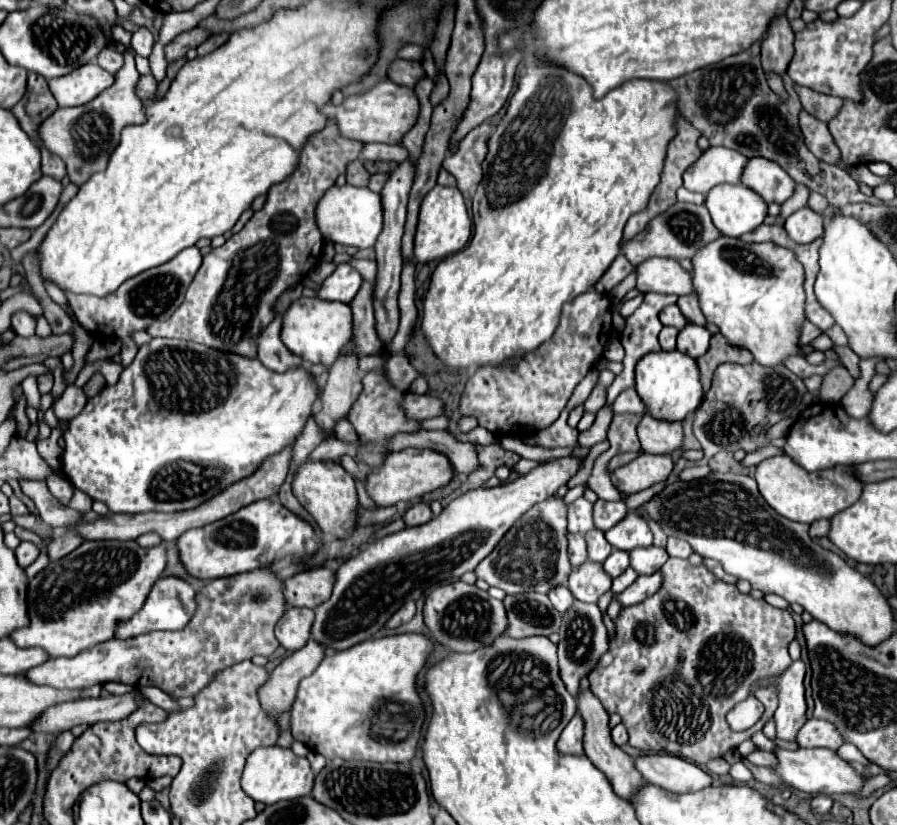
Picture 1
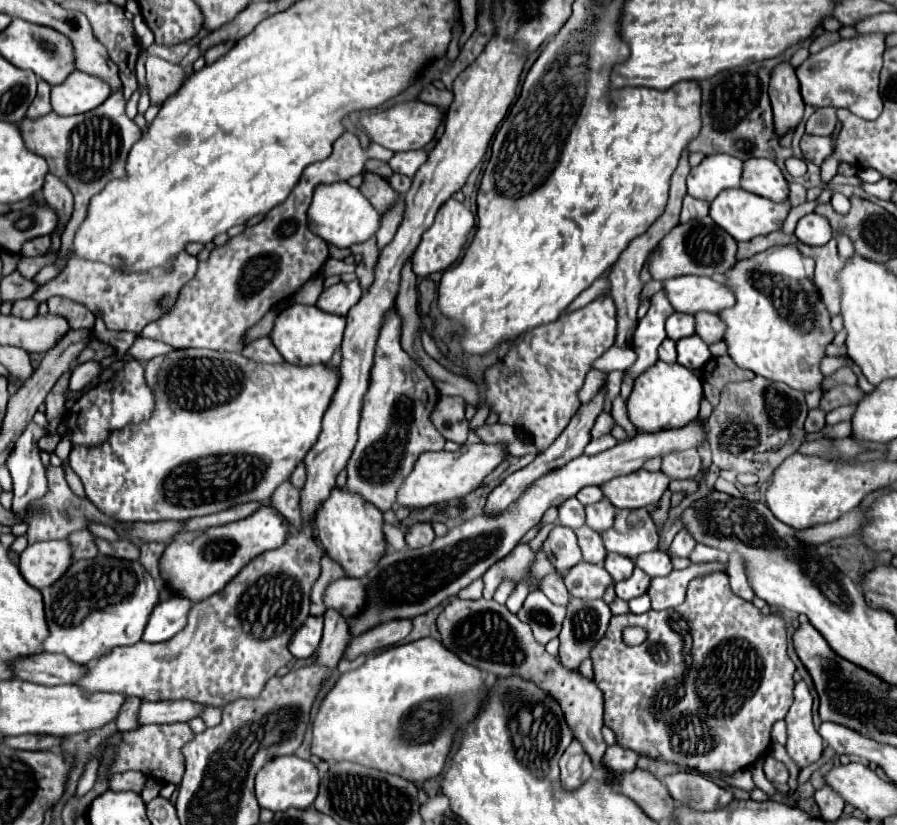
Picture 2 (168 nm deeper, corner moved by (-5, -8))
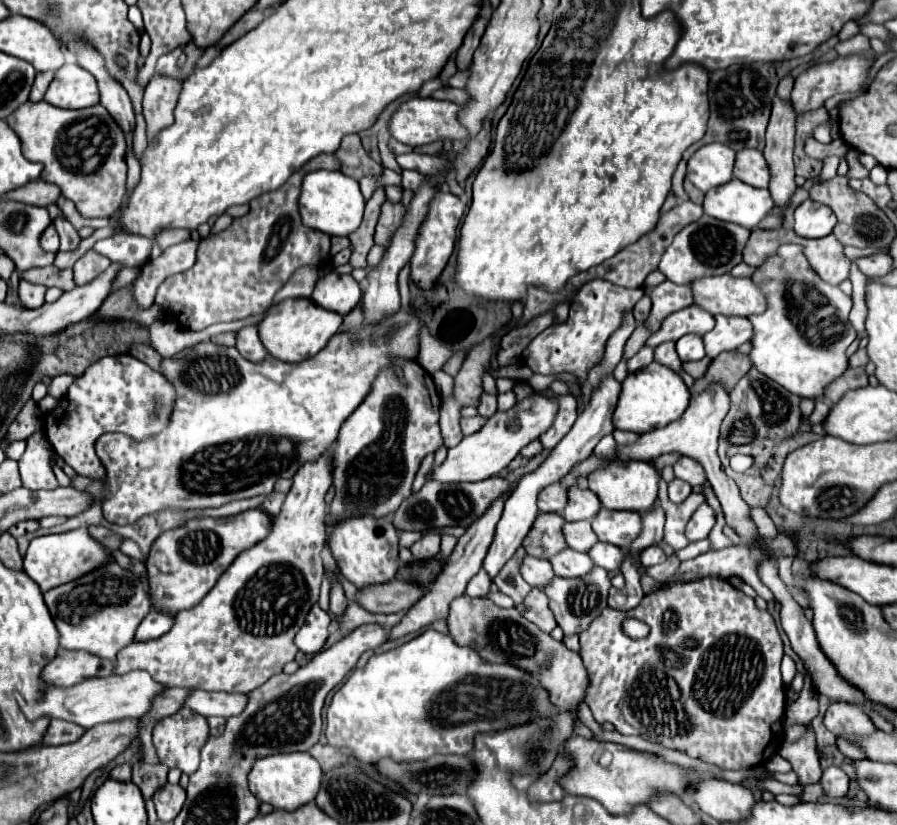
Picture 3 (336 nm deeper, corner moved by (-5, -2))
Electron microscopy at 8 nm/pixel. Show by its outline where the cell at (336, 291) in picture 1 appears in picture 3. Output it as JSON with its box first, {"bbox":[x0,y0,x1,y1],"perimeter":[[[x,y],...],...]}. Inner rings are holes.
{"bbox":[311,272,361,316],"perimeter":[[[329,272],[317,280],[311,300],[315,300],[321,308],[345,316],[359,304],[361,288],[351,274]]]}

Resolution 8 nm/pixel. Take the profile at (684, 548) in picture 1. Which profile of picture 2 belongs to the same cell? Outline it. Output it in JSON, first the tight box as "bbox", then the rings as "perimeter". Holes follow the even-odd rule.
{"bbox":[669,530,695,558],"perimeter":[[[681,530],[681,532],[675,536],[675,540],[671,542],[669,554],[671,554],[673,558],[689,558],[689,554],[693,552],[693,548],[695,548],[695,540],[689,536],[689,532]]]}

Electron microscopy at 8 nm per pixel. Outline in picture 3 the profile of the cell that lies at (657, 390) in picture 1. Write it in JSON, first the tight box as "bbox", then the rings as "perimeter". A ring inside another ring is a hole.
{"bbox":[615,362,689,434],"perimeter":[[[651,362],[647,368],[629,374],[623,380],[623,390],[615,408],[615,428],[629,430],[635,434],[645,434],[647,430],[663,428],[677,420],[689,406],[689,388],[671,368]]]}

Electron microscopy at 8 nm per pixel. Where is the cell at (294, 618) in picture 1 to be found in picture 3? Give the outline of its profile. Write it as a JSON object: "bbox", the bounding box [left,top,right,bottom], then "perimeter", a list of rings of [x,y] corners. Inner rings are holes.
{"bbox":[295,604,331,654],"perimeter":[[[315,604],[303,628],[295,636],[297,648],[305,654],[317,654],[329,636],[329,624],[331,624],[331,616]]]}

